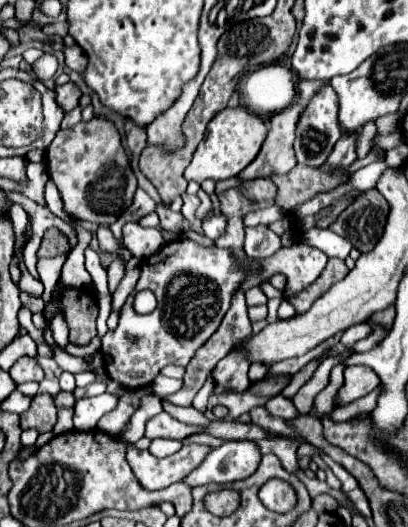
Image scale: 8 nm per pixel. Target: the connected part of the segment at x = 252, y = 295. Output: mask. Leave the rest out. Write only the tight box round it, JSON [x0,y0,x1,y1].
[246,286,268,306]

